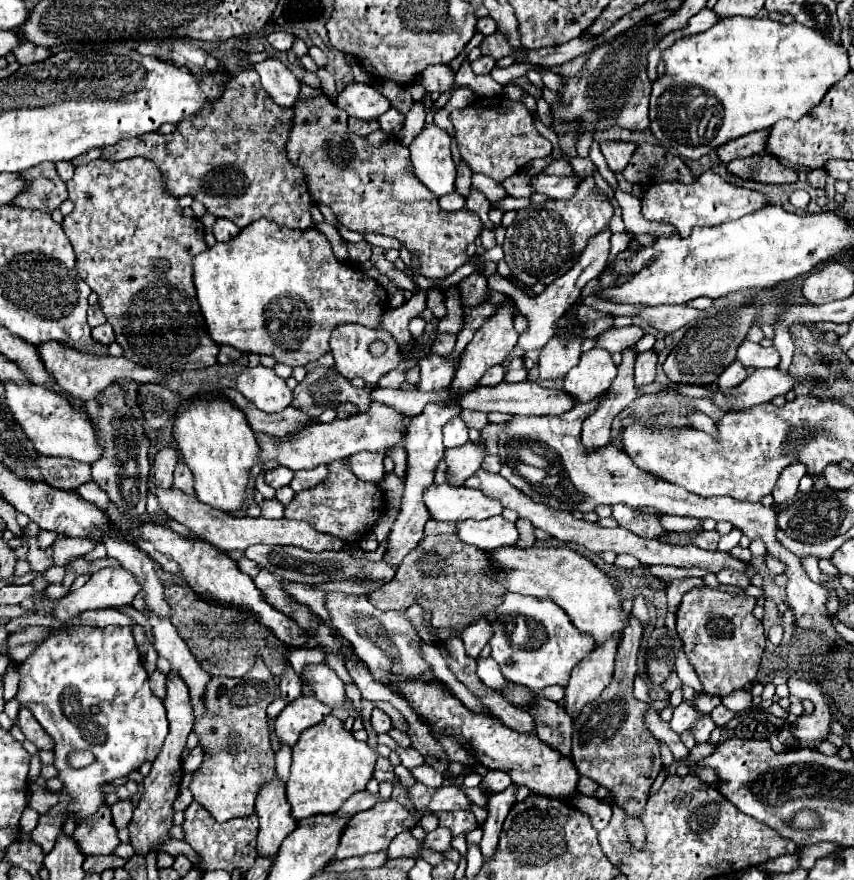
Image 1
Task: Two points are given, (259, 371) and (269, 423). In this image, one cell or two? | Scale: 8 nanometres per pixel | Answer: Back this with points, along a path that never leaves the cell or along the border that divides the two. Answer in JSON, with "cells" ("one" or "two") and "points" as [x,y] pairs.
{"cells":"two","points":[[236,389],[241,391],[241,394],[247,400],[250,400],[263,412],[281,412],[281,410],[291,405]]}

